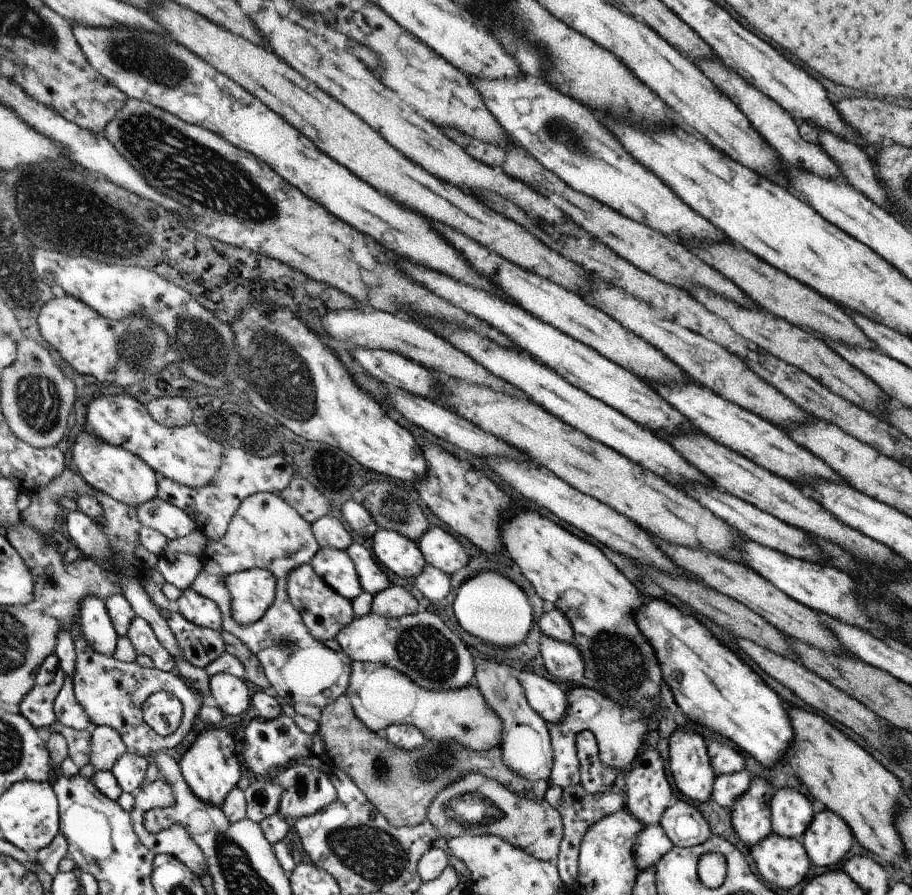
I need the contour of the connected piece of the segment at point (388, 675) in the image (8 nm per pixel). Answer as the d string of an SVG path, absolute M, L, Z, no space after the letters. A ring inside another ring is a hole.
M352 661L352 678L345 695L357 718L373 732L384 733L388 726L404 724L418 728L425 739L435 743L457 743L474 751L501 744L501 720L488 708L474 683L462 689L428 691L388 666Z

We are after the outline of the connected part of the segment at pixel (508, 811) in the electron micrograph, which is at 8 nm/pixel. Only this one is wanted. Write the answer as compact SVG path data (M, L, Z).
M479 773L468 774L444 788L427 809L427 822L436 830L440 843L463 835L495 835L540 861L556 862L563 840L560 814L545 799L526 800Z

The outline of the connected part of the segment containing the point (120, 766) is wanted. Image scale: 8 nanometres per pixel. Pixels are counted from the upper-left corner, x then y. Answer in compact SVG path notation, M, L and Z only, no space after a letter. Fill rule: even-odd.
M126 752L116 760L111 772L120 789L123 792L131 793L133 790L137 791L141 788L149 763L149 758Z

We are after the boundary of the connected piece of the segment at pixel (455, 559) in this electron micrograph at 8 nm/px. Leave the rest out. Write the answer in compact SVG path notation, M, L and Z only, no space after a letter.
M434 526L417 543L428 565L444 572L448 577L469 564L470 556L463 546L446 530Z

